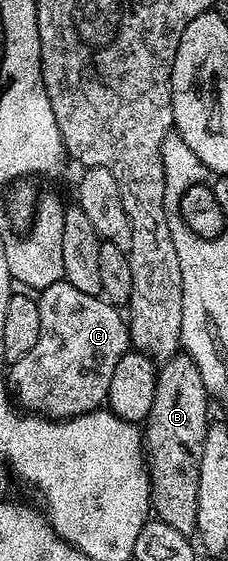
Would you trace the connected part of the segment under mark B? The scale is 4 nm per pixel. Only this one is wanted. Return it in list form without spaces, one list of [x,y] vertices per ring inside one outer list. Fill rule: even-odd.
[[[178,354],[158,369],[155,400],[151,406],[151,414],[143,424],[152,511],[156,519],[188,536],[194,535],[197,528],[200,459],[203,458],[206,430],[211,423],[209,404],[211,405],[211,398],[206,387],[203,386],[202,375],[199,374],[198,368],[189,356]]]

